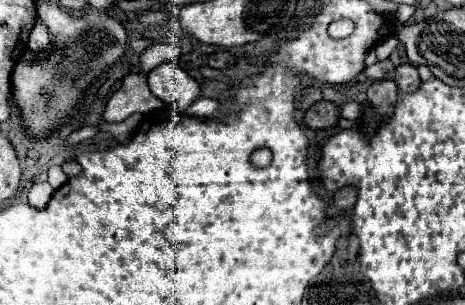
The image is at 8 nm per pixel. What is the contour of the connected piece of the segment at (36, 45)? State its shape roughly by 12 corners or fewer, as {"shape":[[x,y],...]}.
{"shape":[[37,17],[29,35],[29,49],[43,51],[51,45],[49,29]]}

